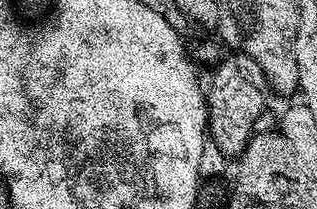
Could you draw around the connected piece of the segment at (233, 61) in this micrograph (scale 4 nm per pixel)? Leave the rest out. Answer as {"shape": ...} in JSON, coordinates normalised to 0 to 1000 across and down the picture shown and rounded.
{"shape":[[[729,244],[672,330],[675,368],[656,383],[656,651],[694,699],[719,756],[760,746],[779,679],[808,627],[801,589],[839,517],[845,407],[820,316],[782,278],[782,258]]]}

